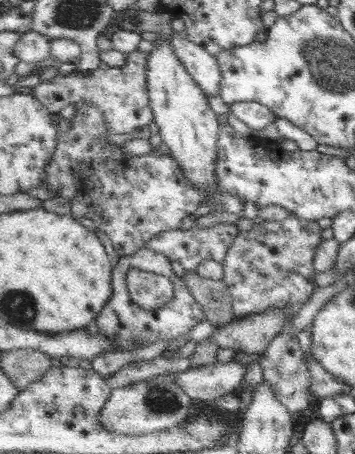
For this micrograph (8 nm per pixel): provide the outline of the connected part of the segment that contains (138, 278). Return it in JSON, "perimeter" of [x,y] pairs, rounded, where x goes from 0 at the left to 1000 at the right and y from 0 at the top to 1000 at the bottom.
{"perimeter":[[[392,590],[361,604],[366,650],[397,678],[434,683],[493,663],[490,619]]]}

